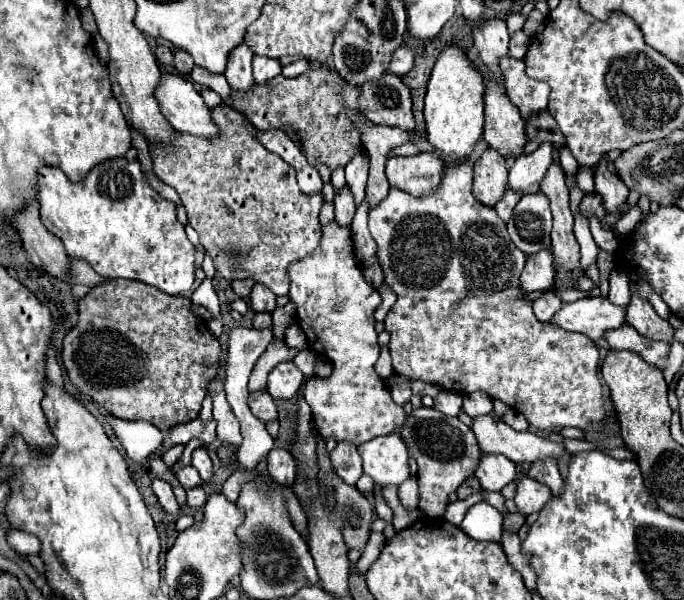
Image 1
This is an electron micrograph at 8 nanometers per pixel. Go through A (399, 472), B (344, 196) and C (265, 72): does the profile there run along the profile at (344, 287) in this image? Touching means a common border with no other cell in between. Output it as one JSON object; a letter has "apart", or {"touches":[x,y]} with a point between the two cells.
{"A":{"touches":[378,436]},"B":{"touches":[341,225]},"C":"apart"}

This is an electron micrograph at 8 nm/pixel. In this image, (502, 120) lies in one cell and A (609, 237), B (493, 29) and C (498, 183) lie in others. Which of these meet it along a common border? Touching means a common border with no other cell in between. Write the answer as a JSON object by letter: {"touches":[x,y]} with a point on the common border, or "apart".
{"A":"apart","B":{"touches":[490,70]},"C":{"touches":[495,150]}}

